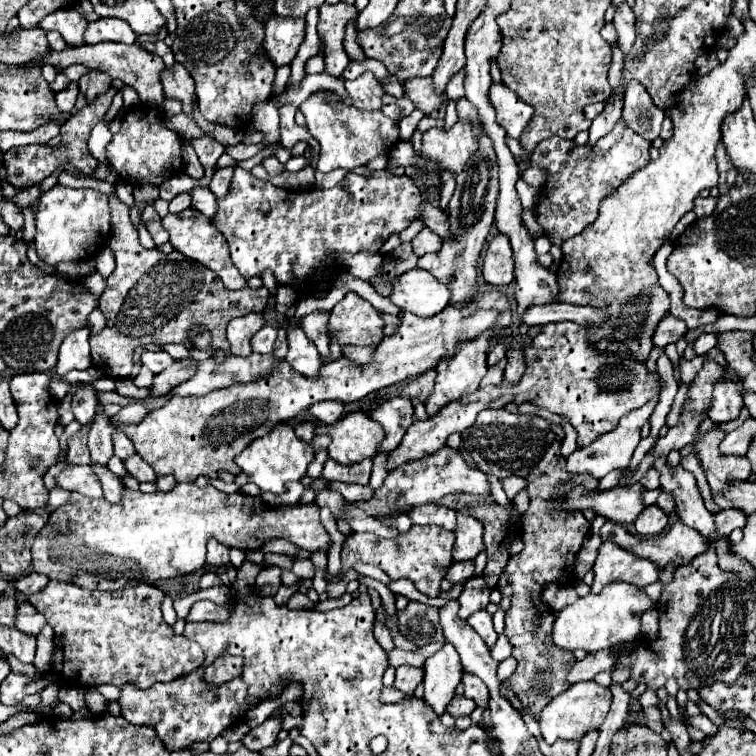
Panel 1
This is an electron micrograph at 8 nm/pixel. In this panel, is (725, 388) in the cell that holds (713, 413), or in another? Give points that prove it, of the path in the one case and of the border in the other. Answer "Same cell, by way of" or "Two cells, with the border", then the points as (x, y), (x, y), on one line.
Same cell, by way of (721, 400)

